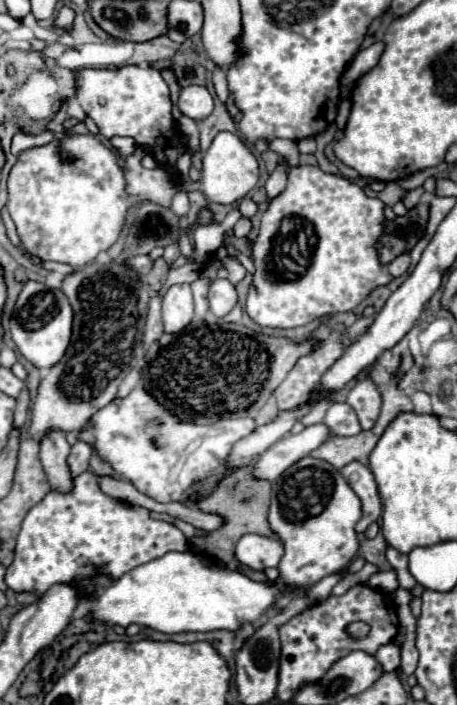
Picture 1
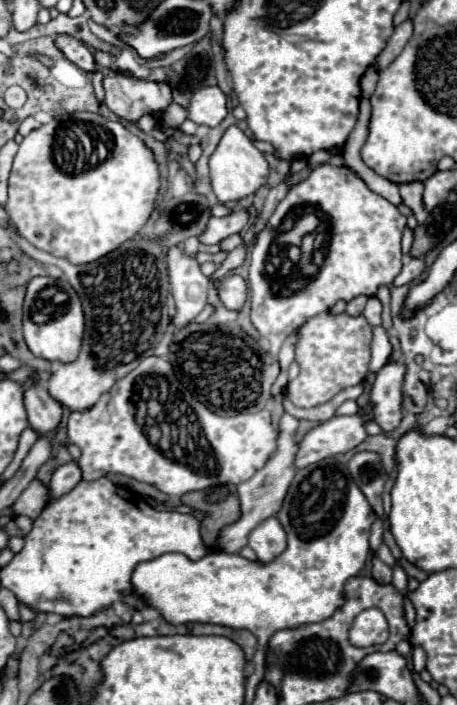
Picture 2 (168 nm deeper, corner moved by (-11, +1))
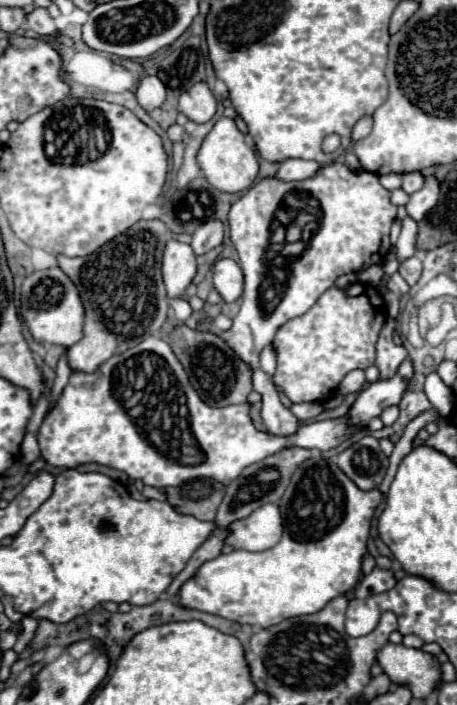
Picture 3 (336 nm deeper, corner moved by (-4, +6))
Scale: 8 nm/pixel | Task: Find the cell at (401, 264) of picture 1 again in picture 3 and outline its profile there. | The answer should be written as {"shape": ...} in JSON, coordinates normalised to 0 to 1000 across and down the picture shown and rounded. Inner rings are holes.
{"shape":[[[899,365],[899,367],[891,367],[886,373],[873,376],[873,387],[895,404],[908,404],[917,399],[921,384],[926,384],[926,379],[921,379],[921,370],[912,365]]]}

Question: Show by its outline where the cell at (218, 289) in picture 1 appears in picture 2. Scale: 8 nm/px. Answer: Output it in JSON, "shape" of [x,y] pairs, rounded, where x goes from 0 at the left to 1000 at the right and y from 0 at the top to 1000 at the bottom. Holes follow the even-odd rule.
{"shape":[[[503,389],[490,394],[490,400],[481,403],[481,414],[477,414],[486,431],[499,440],[525,440],[543,423],[543,406],[538,397],[525,394],[521,389]]]}

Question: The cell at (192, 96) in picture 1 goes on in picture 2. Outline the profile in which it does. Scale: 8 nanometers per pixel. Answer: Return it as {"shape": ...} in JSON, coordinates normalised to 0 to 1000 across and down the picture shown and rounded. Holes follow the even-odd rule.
{"shape":[[[477,122],[438,125],[416,142],[411,167],[429,176],[477,179],[495,167],[495,133]]]}

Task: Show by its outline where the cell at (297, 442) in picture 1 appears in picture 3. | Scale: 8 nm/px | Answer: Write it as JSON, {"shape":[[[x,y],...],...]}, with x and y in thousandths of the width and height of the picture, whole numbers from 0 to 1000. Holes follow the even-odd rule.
{"shape":[[[891,506],[856,538],[829,538],[821,543],[807,543],[781,560],[781,569],[764,580],[768,600],[799,603],[816,591],[829,591],[838,580],[847,580],[856,574],[873,574],[899,538],[904,538],[904,512]]]}

